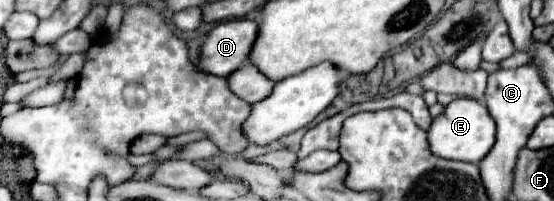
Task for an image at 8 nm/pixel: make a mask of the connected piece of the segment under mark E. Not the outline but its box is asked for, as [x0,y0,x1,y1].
[426,97,496,163]

